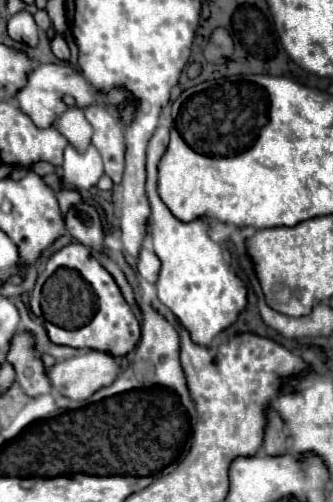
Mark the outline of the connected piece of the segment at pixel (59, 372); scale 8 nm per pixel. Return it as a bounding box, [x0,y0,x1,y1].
[48,350,120,400]

